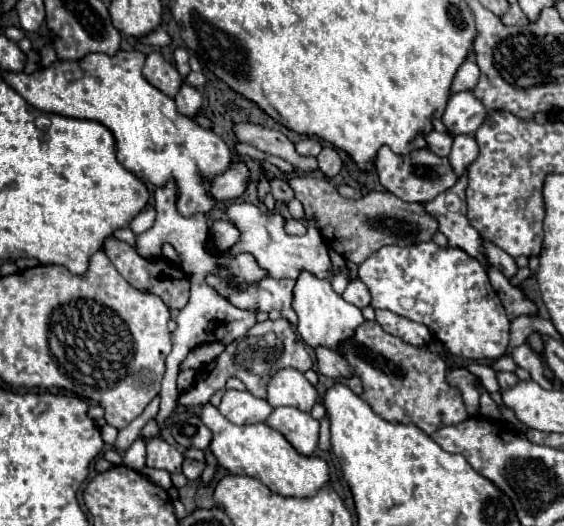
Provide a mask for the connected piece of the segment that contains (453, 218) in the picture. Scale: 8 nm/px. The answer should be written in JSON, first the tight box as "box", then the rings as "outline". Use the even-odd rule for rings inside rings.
{"box":[424,171,490,269],"outline":[[[468,171],[462,173],[462,177],[458,179],[458,185],[454,185],[454,189],[452,189],[452,193],[456,193],[462,199],[462,209],[458,213],[450,213],[448,211],[446,201],[444,201],[446,199],[446,193],[440,193],[434,201],[424,203],[424,207],[426,207],[426,211],[432,217],[438,219],[440,231],[448,237],[450,247],[456,247],[456,249],[466,251],[470,257],[474,257],[476,261],[480,261],[488,269],[490,263],[488,263],[488,257],[486,257],[486,251],[484,251],[482,237],[468,223],[468,217],[466,217],[466,197],[464,197],[466,181],[468,181]]]}

